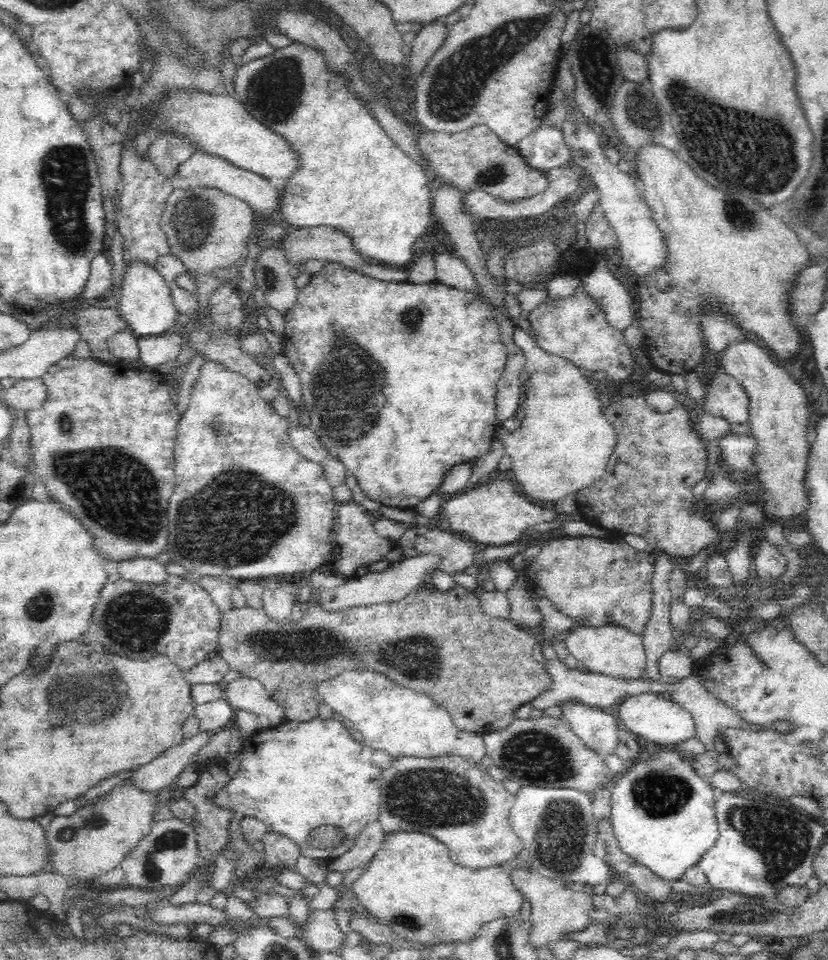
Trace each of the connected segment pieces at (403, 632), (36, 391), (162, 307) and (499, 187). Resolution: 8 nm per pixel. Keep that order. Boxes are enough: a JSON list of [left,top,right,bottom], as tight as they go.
[[216,583,552,735],[2,378,47,413],[116,259,180,337],[417,125,549,202]]

